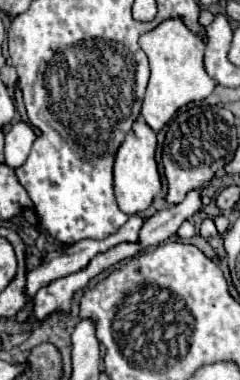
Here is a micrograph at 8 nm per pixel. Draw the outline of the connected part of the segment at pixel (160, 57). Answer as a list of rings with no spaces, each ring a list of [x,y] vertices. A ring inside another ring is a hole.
[[[164,19],[156,29],[144,33],[140,47],[150,61],[150,81],[142,103],[142,117],[154,131],[160,131],[180,107],[206,99],[214,91],[216,81],[204,69],[204,39],[178,19]]]

